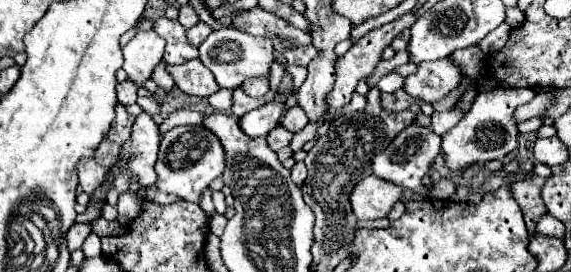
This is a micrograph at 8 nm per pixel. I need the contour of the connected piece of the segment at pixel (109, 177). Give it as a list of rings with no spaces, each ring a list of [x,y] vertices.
[[[137,117],[131,129],[131,137],[123,143],[119,161],[115,163],[119,167],[117,173],[109,169],[101,187],[107,187],[117,195],[129,191],[129,179],[137,179],[137,183],[141,183],[141,189],[151,187],[155,183],[153,165],[157,159],[159,141],[161,133],[153,117]]]

